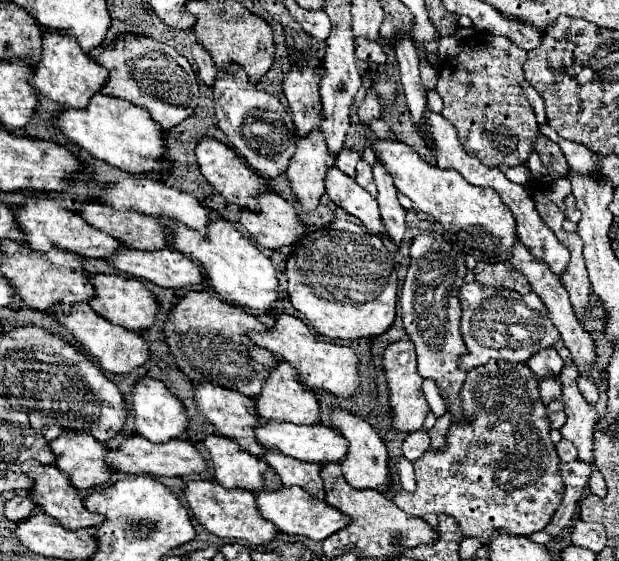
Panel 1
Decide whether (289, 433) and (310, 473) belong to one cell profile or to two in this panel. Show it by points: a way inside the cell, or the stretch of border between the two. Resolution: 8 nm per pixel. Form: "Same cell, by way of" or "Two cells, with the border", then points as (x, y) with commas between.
Two cells, with the border (267, 451), (275, 450), (276, 452), (281, 452), (286, 456), (291, 456), (292, 458), (295, 458), (296, 460), (301, 460), (302, 462), (323, 465)

